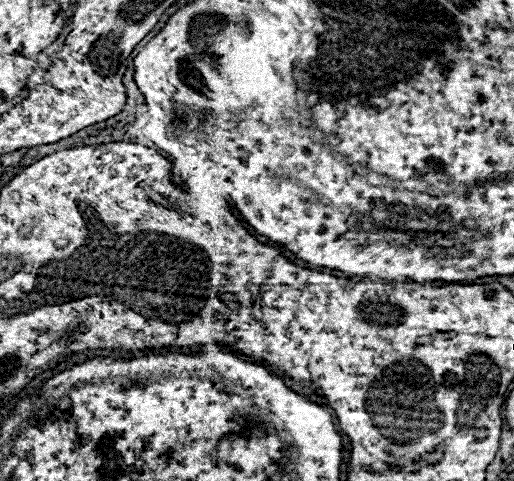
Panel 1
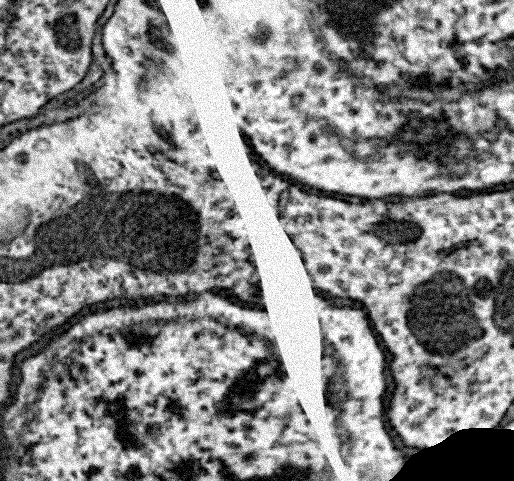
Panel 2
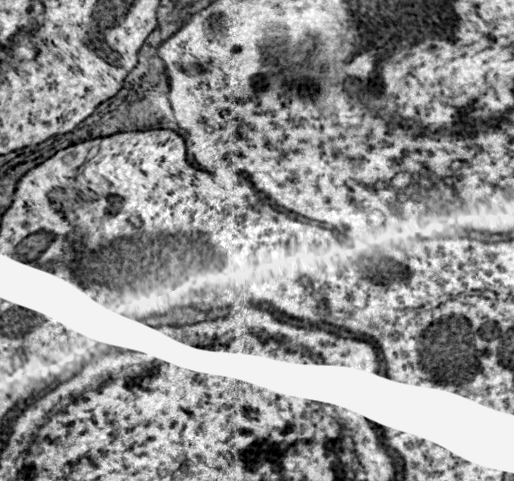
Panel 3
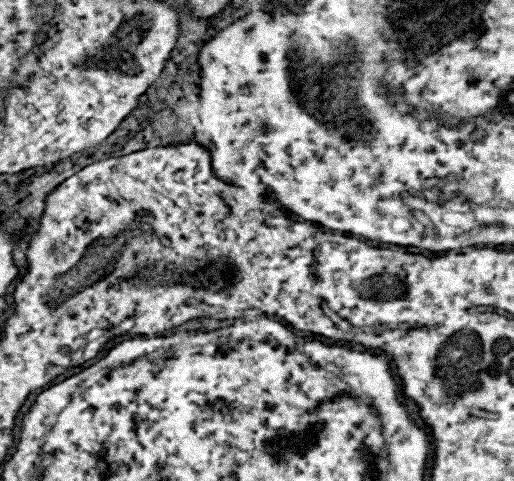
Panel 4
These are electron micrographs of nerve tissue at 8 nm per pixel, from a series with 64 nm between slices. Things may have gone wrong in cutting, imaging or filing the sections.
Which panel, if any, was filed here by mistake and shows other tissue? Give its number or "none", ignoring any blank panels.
none

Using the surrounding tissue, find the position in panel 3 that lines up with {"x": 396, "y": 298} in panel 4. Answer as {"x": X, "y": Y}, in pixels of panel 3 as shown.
{"x": 384, "y": 281}

